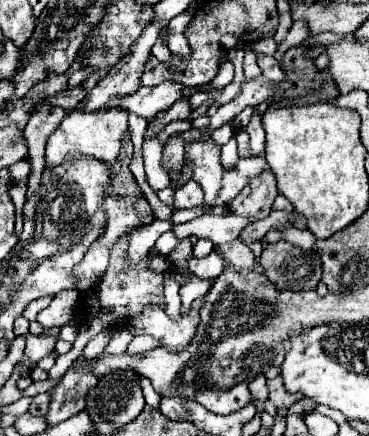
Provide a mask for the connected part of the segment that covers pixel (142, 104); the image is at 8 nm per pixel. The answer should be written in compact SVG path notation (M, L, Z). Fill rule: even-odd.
M165 81L157 87L139 87L127 97L113 99L113 103L109 103L107 107L121 107L129 113L137 113L145 119L151 119L153 115L163 109L169 109L177 99L181 99L183 89L185 87L177 81Z

